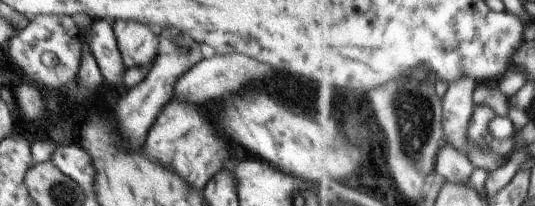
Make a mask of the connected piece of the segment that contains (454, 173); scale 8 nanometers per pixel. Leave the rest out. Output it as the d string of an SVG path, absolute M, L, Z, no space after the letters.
M446 142L440 149L437 173L443 175L446 180L470 183L476 168L468 154L452 144Z

